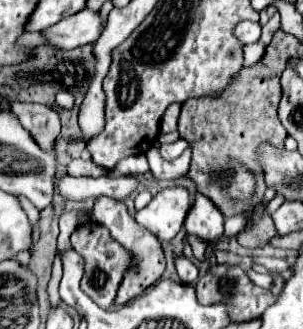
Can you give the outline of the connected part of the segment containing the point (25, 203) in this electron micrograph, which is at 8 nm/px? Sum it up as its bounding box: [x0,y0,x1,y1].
[19,197,39,227]

